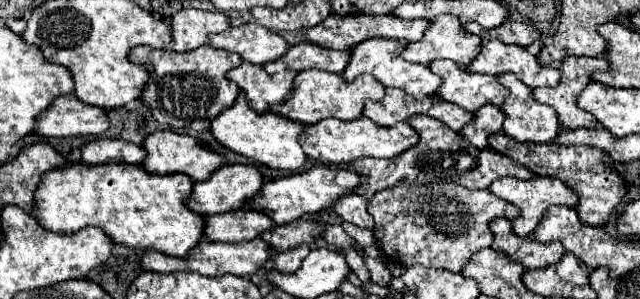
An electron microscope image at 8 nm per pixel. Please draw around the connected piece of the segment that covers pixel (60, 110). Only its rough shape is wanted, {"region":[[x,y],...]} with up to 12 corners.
{"region":[[72,94],[36,118],[38,136],[68,138],[108,130],[106,110]]}

